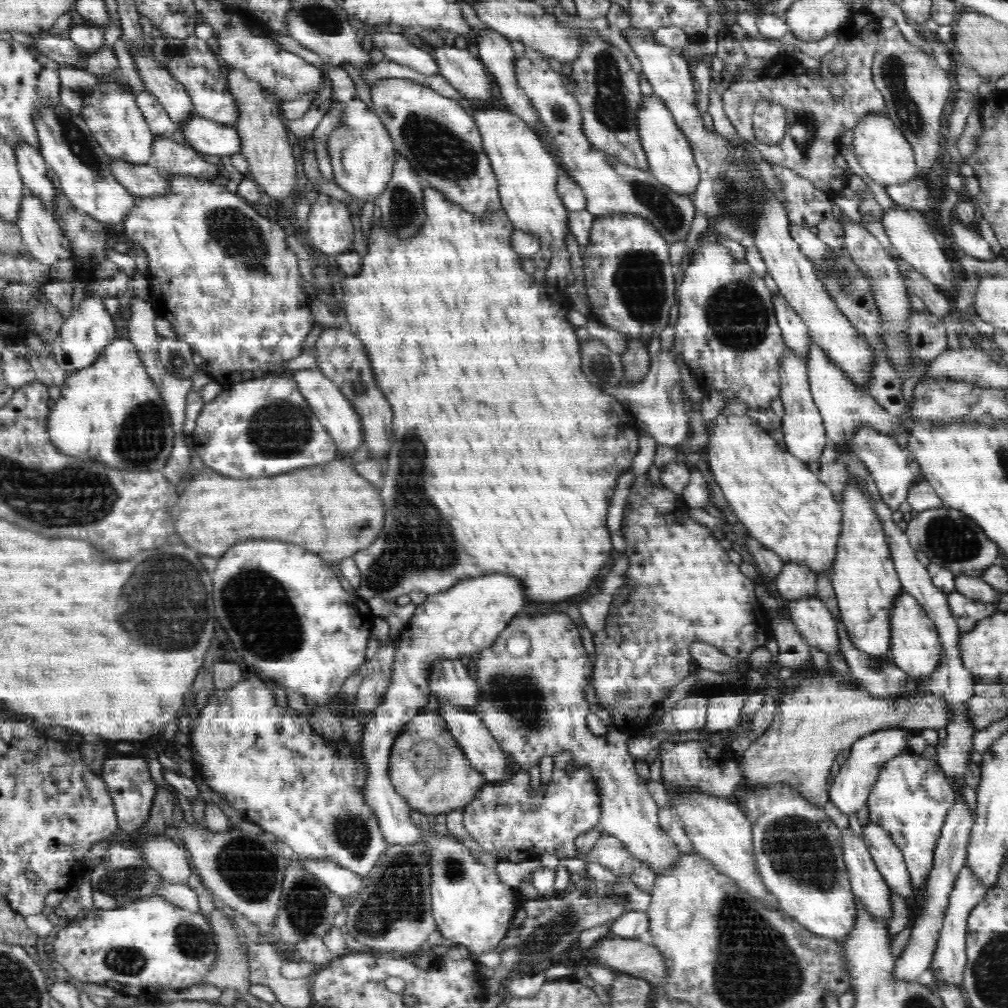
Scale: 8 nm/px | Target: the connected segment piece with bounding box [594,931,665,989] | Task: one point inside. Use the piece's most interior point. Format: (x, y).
(635, 958)

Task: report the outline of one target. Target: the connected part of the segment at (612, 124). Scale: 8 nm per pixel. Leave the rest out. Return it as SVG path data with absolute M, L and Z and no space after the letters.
M588 31L579 58L567 71L570 72L571 82L575 82L573 96L581 107L582 128L590 145L616 163L650 171L639 132L639 112L644 98L638 75L632 71L626 54L604 41L600 34Z

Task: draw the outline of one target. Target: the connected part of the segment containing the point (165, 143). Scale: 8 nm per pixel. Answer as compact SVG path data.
M156 137L148 165L166 177L194 176L220 180L223 176L220 166L206 162L192 147L178 144L173 138Z

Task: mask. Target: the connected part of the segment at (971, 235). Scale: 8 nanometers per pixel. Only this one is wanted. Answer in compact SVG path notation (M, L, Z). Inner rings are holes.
M952 216L950 230L954 240L966 254L972 257L983 258L984 262L997 262L999 256L994 256L990 245L981 236L975 227L964 225L960 220Z

